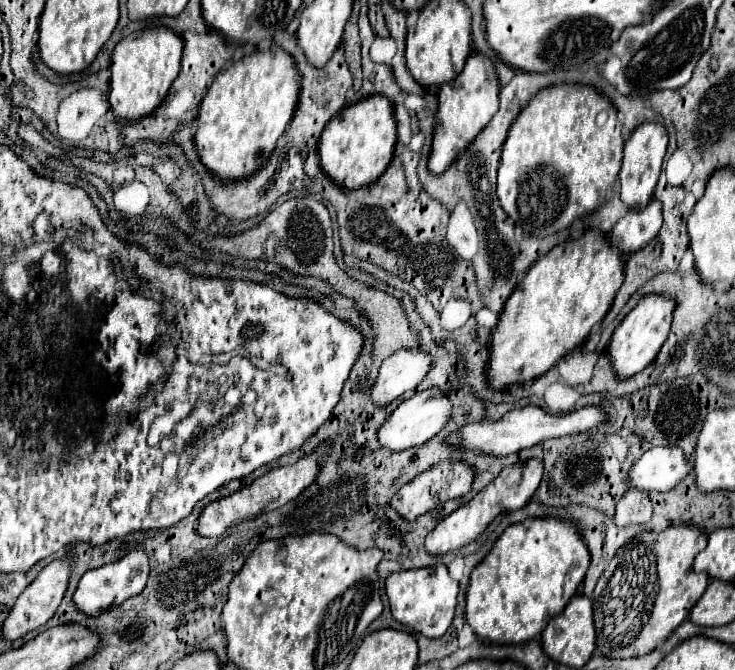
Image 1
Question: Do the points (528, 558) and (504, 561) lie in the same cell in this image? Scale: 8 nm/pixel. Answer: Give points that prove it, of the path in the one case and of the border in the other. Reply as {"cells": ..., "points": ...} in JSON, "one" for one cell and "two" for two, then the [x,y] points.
{"cells":"one","points":[[506,553]]}

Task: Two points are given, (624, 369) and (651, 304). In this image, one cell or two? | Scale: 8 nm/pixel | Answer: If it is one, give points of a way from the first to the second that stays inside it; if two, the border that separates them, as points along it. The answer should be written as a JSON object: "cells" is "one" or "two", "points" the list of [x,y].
{"cells":"one","points":[[637,336]]}

